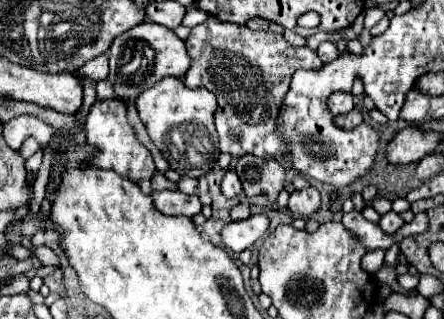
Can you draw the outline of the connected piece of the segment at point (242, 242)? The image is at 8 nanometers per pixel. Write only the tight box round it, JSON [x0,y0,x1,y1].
[221,213,269,253]

